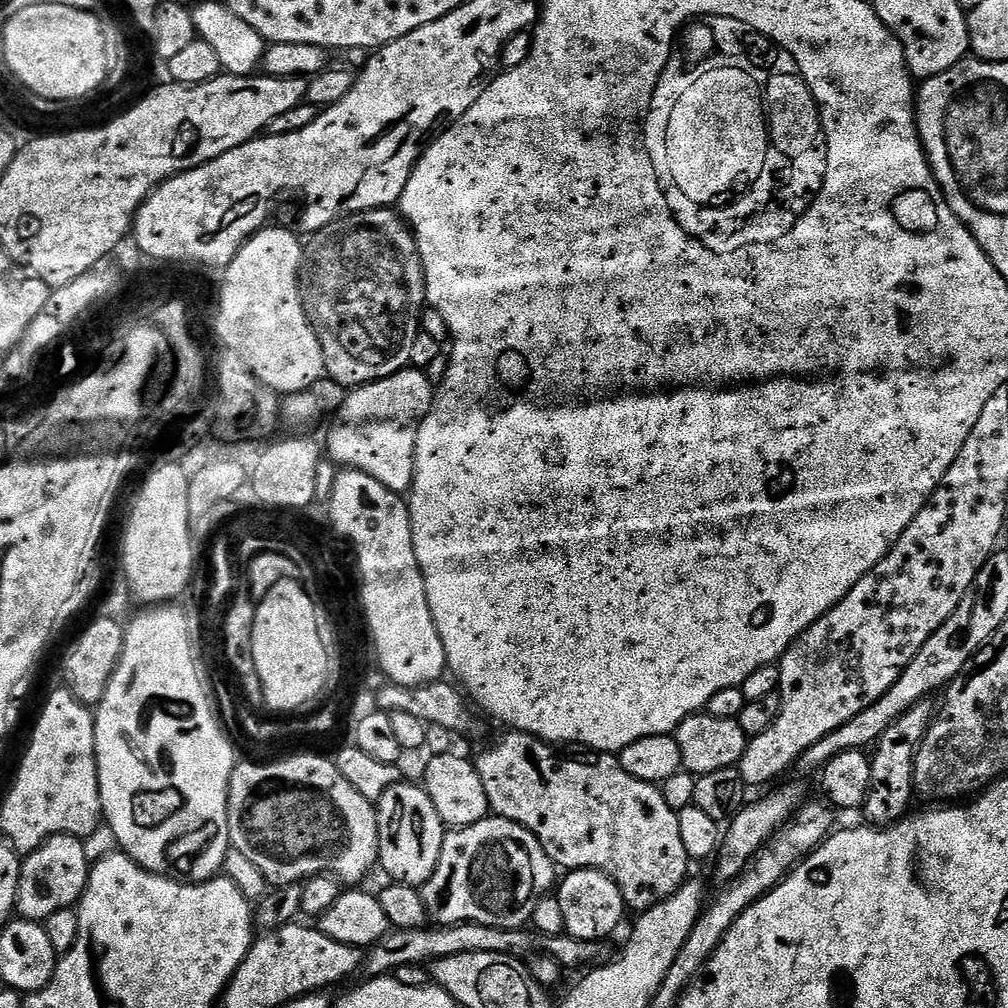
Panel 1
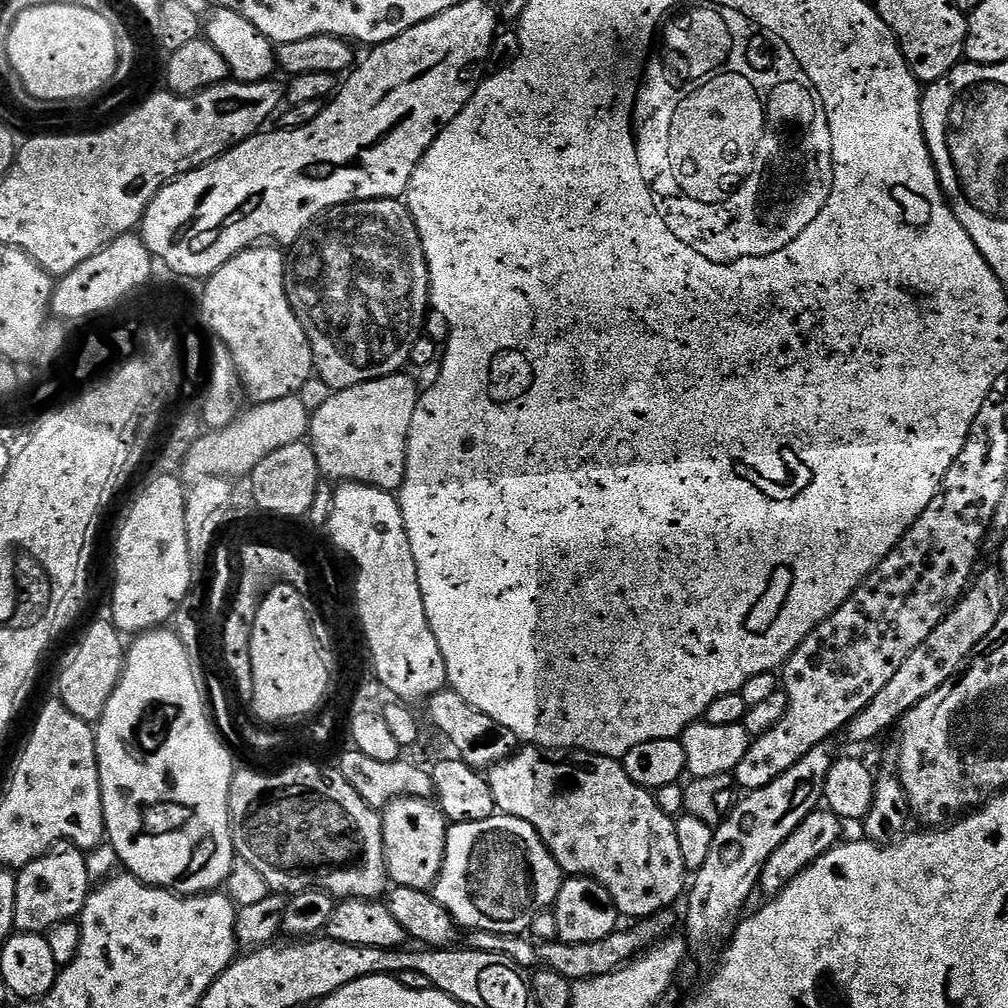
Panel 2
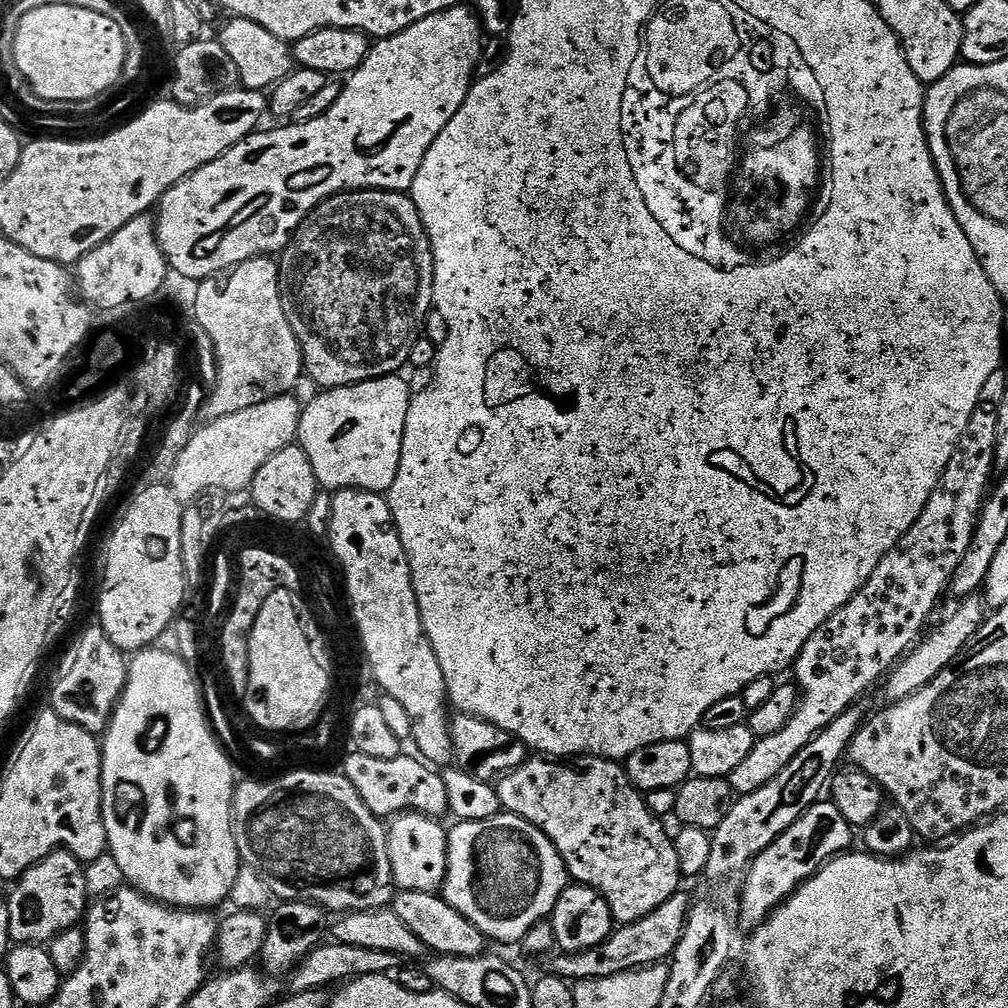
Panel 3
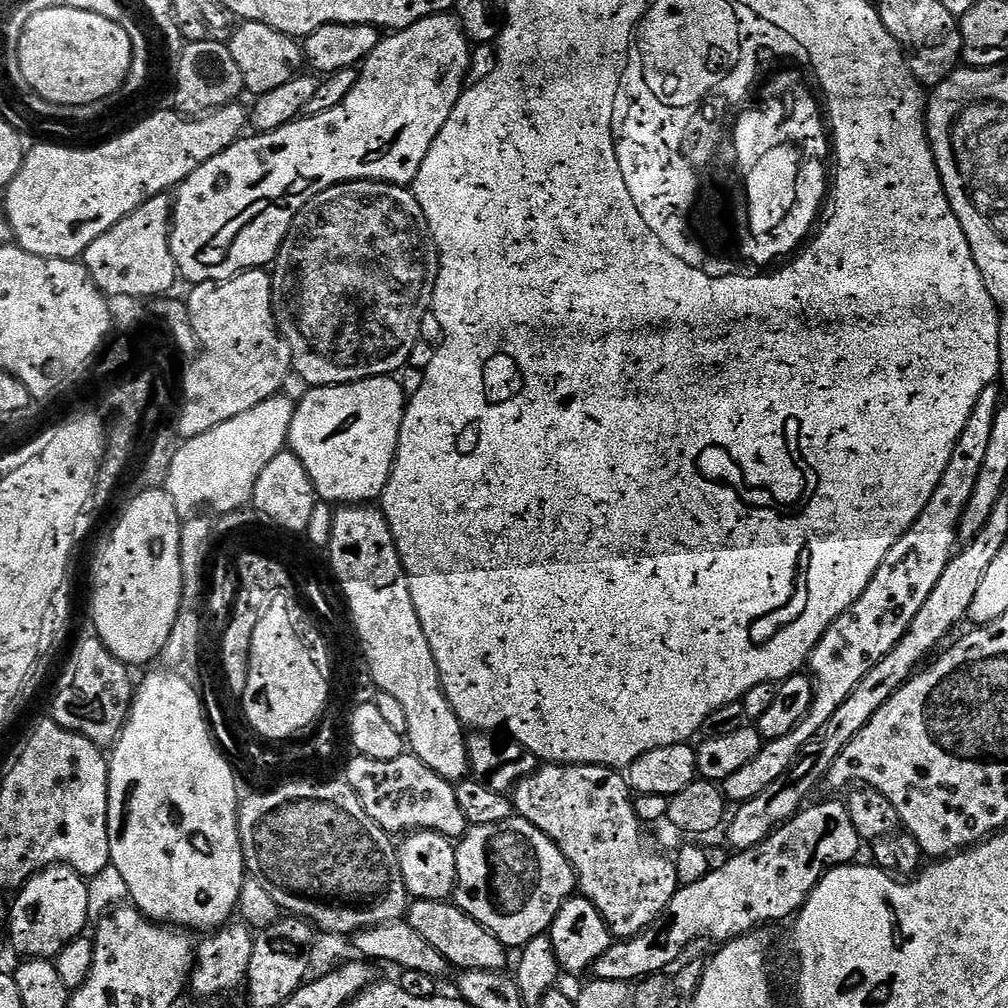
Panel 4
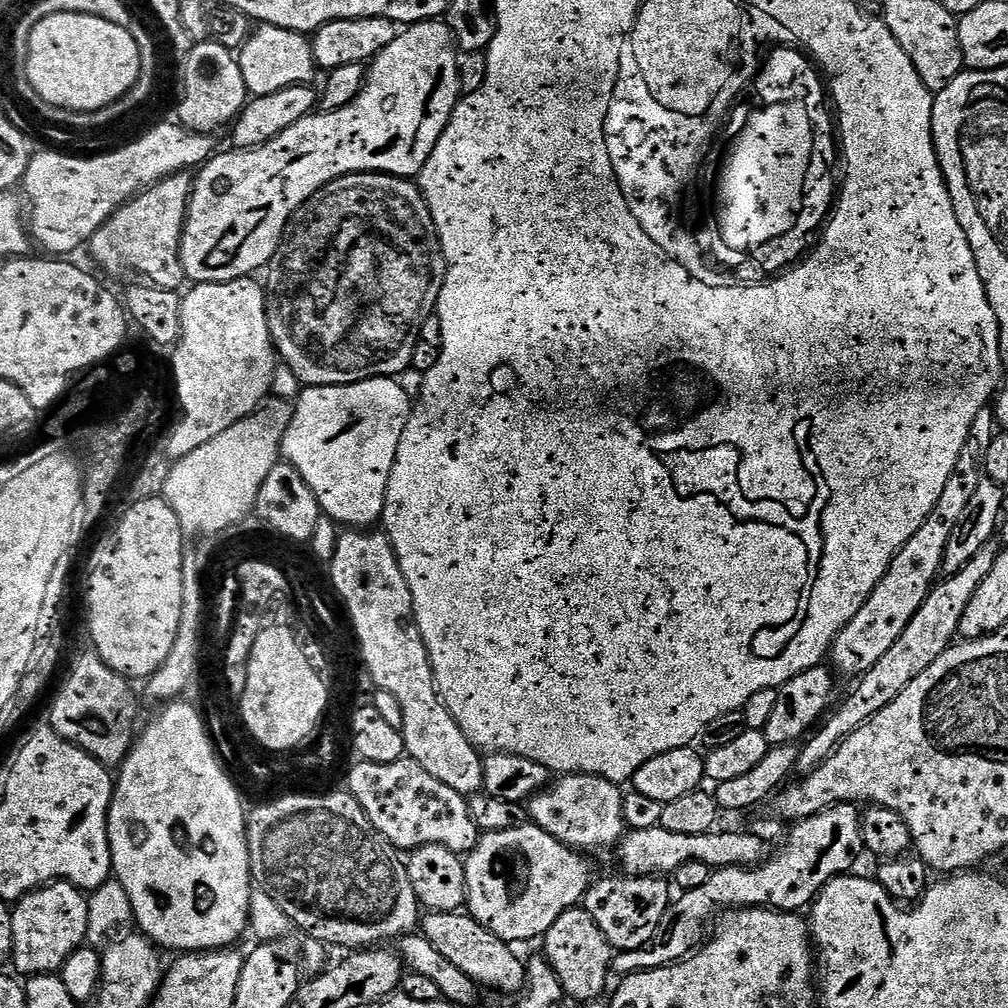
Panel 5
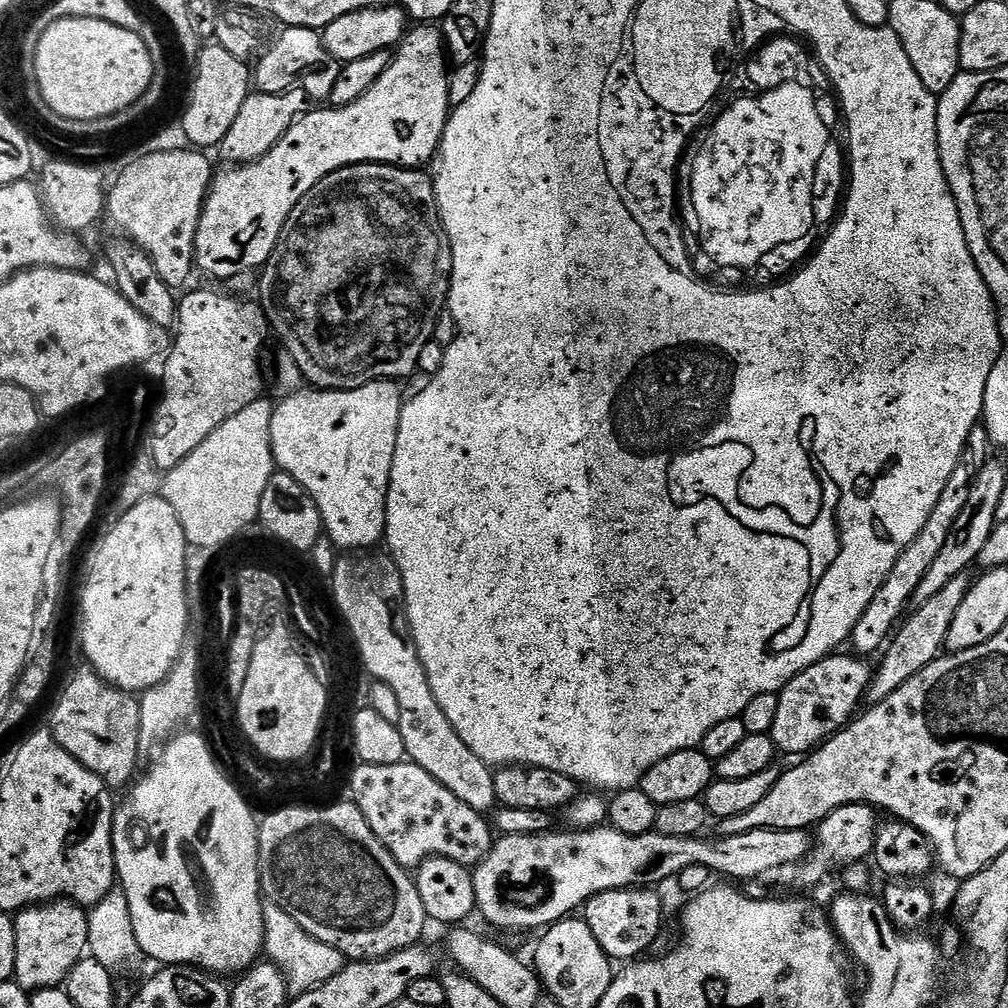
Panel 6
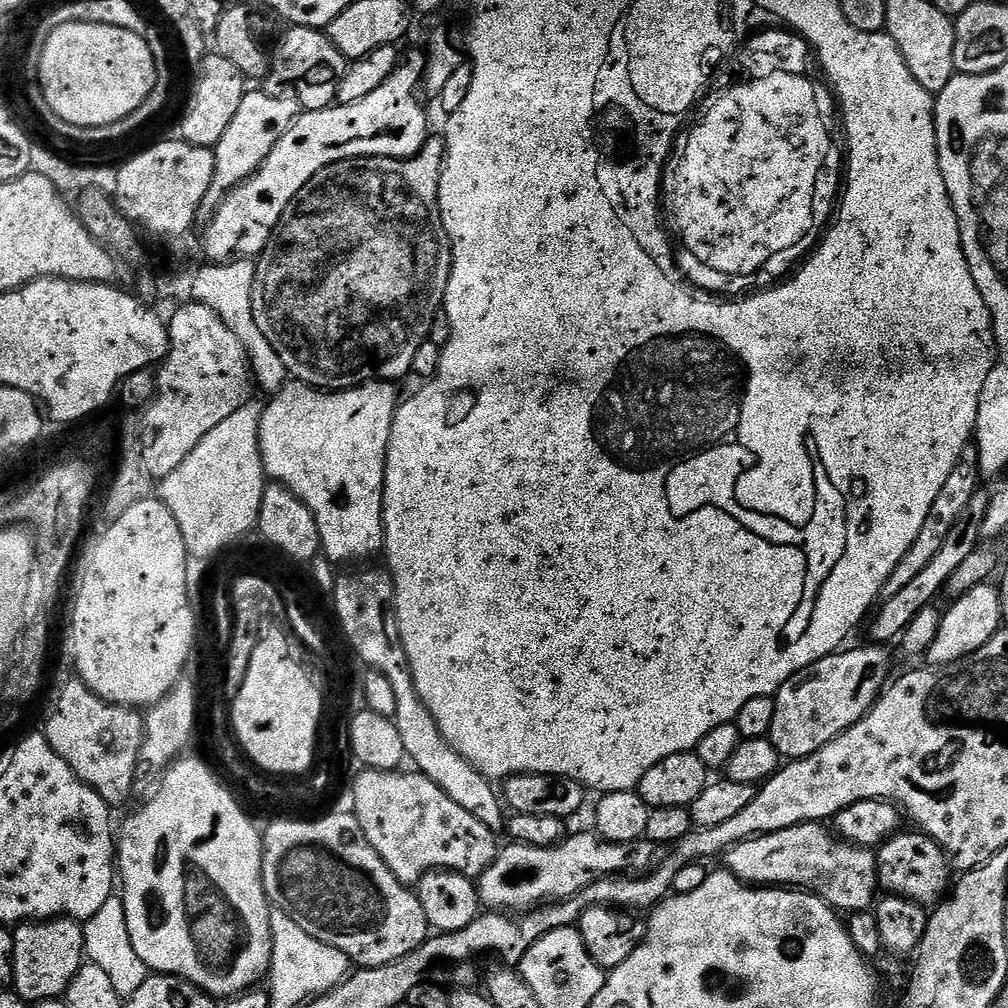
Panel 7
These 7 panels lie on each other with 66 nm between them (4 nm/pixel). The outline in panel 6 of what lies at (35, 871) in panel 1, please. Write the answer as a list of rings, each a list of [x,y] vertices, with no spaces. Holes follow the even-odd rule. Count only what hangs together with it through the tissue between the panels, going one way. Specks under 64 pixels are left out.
[[[57,898],[49,900],[47,904],[38,904],[26,908],[14,916],[15,935],[15,959],[13,977],[18,986],[22,986],[29,994],[47,988],[59,988],[67,981],[70,970],[78,966],[78,962],[84,959],[89,951],[88,935],[88,912],[85,905],[76,904],[72,900]]]

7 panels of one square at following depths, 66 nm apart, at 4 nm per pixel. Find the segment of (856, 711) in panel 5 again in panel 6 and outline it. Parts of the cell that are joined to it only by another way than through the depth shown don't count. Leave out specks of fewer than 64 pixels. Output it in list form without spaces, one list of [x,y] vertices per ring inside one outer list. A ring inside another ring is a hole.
[[[968,574],[954,578],[939,594],[934,594],[934,598],[928,599],[924,605],[912,608],[907,613],[906,619],[893,631],[883,649],[879,657],[880,665],[875,665],[866,695],[869,705],[890,698],[890,694],[894,694],[898,686],[906,686],[906,682],[910,682],[910,678],[914,678],[918,670],[926,670],[930,662],[940,659],[945,651],[946,634],[950,632],[954,614],[958,611],[958,606],[962,606],[962,598],[966,598],[966,594],[972,589],[972,582],[973,577]]]

